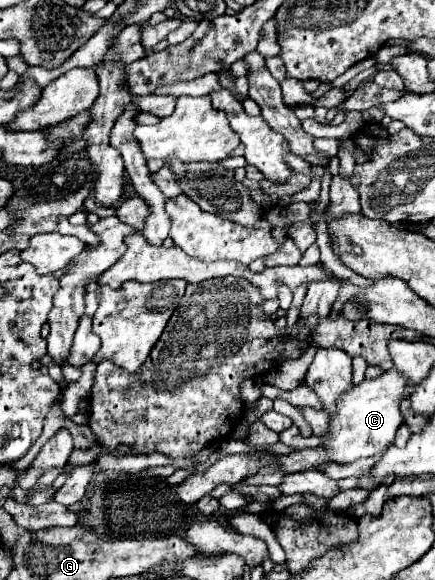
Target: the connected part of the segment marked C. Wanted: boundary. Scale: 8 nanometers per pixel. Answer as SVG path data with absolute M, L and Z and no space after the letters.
M393 369L385 371L383 377L373 381L363 381L361 385L351 387L349 391L341 393L341 397L335 403L335 411L329 411L331 425L321 435L321 449L329 457L331 463L353 463L361 457L373 457L375 453L383 451L387 445L393 443L395 431L403 423L403 417L399 413L399 403L403 397L409 397L411 389L407 387L407 381L401 373Z

